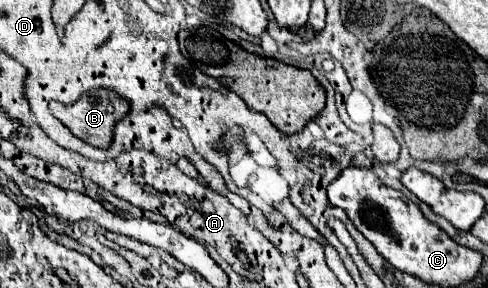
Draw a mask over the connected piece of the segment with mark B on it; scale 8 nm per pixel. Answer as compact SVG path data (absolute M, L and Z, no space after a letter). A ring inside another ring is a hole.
M93 90L87 92L85 96L79 98L79 102L75 102L73 106L65 106L61 102L49 102L49 108L53 112L55 118L59 118L77 138L89 142L91 146L97 148L109 148L109 144L113 142L113 130L115 124L127 114L129 106L125 104L125 100L113 96L113 92L105 92L105 90Z

